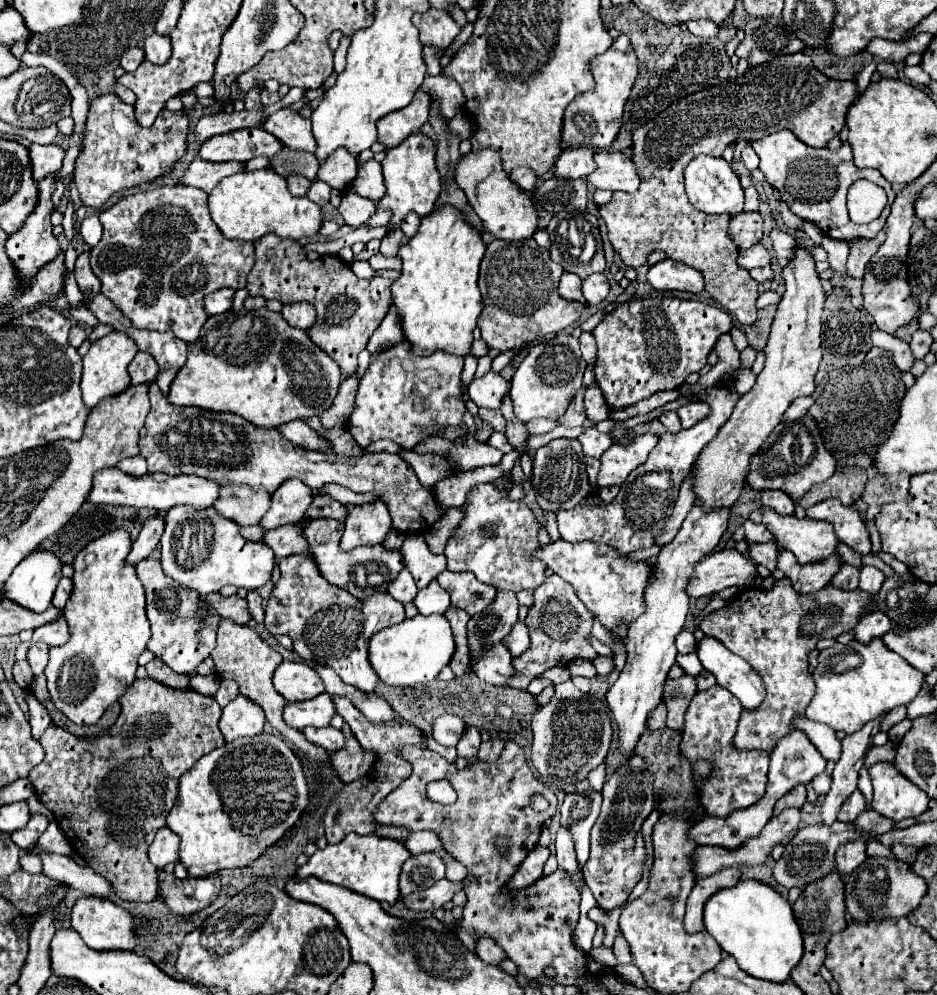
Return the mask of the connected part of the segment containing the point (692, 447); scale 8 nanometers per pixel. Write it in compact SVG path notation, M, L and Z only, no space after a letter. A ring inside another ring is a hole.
M722 386L708 388L700 394L700 400L710 404L712 412L708 418L700 420L688 430L682 430L680 434L664 434L660 436L656 448L650 452L648 460L640 464L636 470L630 472L630 476L620 486L618 496L614 502L606 504L598 496L592 496L592 500L584 500L578 506L570 510L560 510L558 516L558 528L560 536L566 542L604 542L614 548L618 548L622 554L630 554L642 548L652 548L652 540L656 540L656 532L664 528L664 520L668 520L668 512L672 512L672 504L676 502L680 484L684 476L690 472L692 464L696 462L696 456L700 456L702 448L716 436L720 426L728 420L732 414L732 408L736 406L738 394L724 390ZM660 474L664 476L664 482L660 482Z

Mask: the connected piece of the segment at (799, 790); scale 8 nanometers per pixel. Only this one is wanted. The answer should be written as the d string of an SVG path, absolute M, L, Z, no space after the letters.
M800 784L800 786L792 788L792 792L786 792L786 794L776 802L776 806L774 806L774 816L778 816L778 814L780 814L784 808L788 808L788 806L800 808L800 806L804 804L804 800L806 800L806 788Z

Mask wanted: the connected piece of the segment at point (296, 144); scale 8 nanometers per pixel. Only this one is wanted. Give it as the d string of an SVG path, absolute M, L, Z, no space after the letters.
M284 108L274 112L264 124L264 130L274 134L284 146L292 150L306 150L306 152L316 152L316 140L310 130L310 120L302 118L298 112Z

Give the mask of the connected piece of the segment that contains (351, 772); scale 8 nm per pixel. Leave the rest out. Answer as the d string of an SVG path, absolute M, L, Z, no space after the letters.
M348 724L342 726L342 732L346 736L346 744L340 752L332 754L332 768L336 770L336 774L340 776L342 782L354 782L354 780L362 778L364 774L368 774L376 756L374 756L374 752L366 752L364 748L360 748L360 744Z

